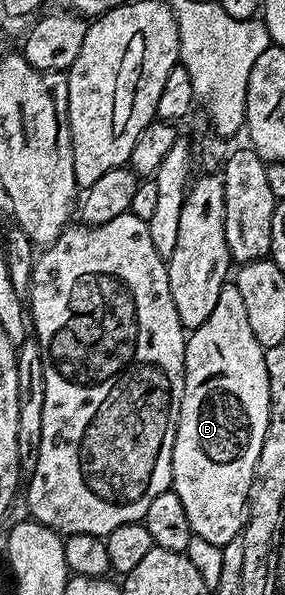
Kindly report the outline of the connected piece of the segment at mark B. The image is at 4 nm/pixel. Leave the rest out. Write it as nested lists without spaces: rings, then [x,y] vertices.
[[[226,283],[225,289],[219,294],[219,302],[215,302],[215,310],[211,310],[211,318],[203,322],[203,326],[192,329],[185,342],[185,385],[181,399],[181,413],[177,416],[177,433],[173,443],[173,482],[171,490],[179,494],[179,502],[183,502],[183,510],[187,510],[187,522],[191,522],[194,536],[204,541],[228,546],[233,539],[242,535],[247,519],[247,505],[251,500],[251,489],[255,484],[257,463],[263,450],[265,435],[269,429],[269,375],[265,365],[266,349],[255,342],[255,334],[251,334],[251,325],[247,322],[247,309],[243,307],[243,297],[239,294],[236,283]]]

